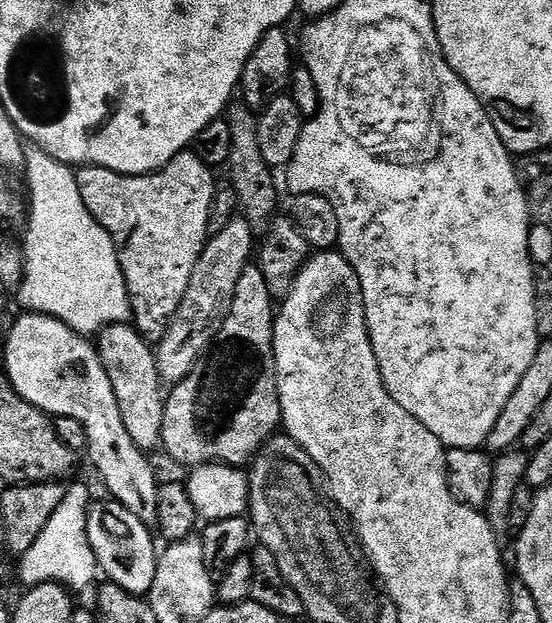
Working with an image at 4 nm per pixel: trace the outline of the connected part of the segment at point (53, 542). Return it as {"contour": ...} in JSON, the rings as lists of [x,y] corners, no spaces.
{"contour":[[[72,483],[68,487],[61,506],[53,510],[53,518],[45,522],[45,530],[41,530],[37,542],[33,542],[33,546],[29,546],[29,550],[18,561],[19,576],[24,580],[24,585],[62,584],[78,594],[94,582],[95,576],[100,575],[99,563],[95,560],[93,546],[89,546],[87,533],[87,509],[92,503],[93,497],[85,485]]]}

